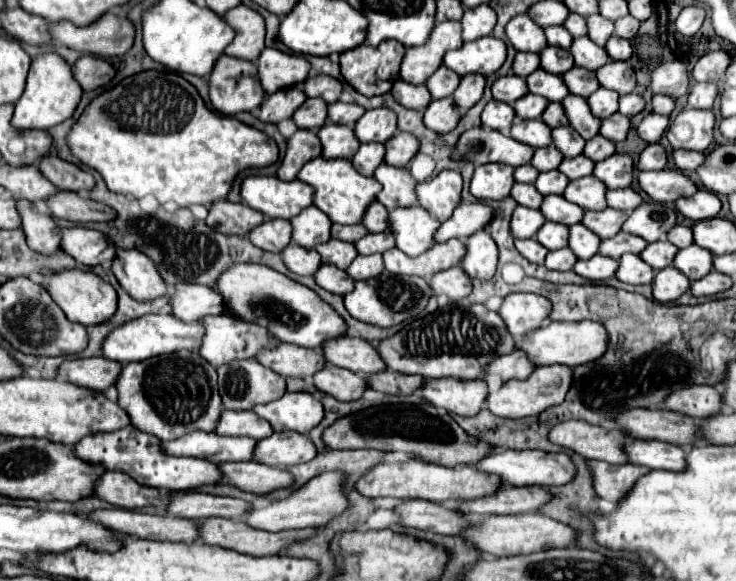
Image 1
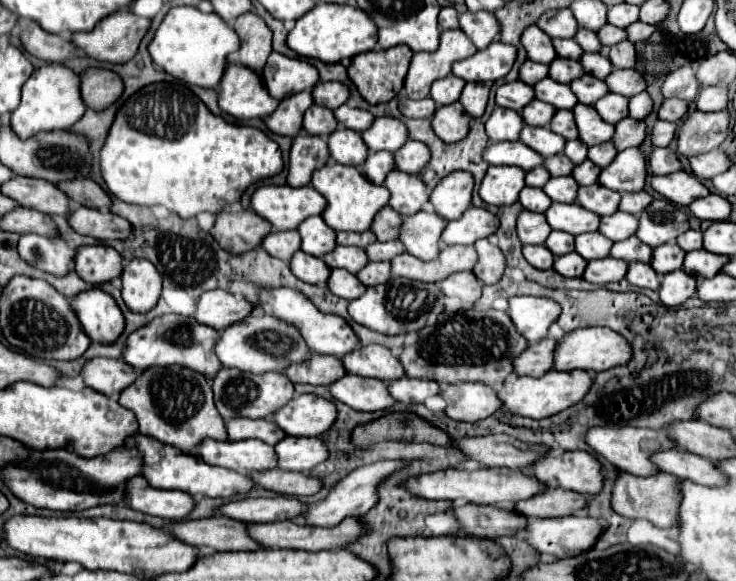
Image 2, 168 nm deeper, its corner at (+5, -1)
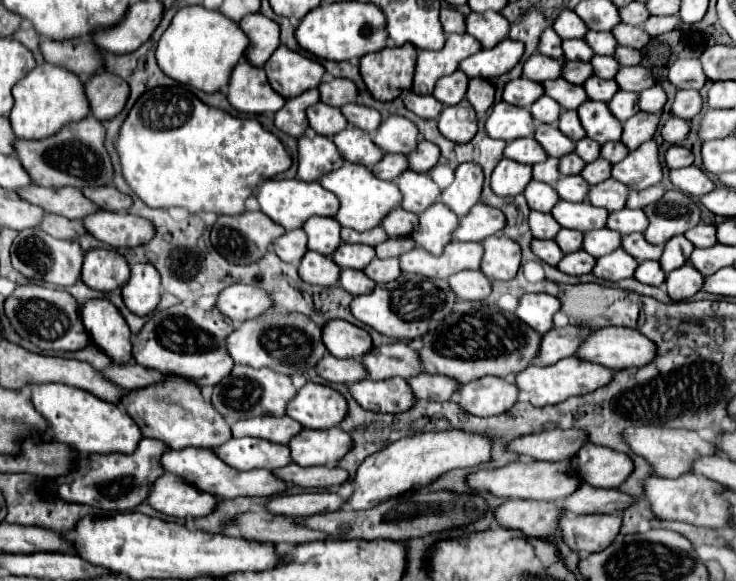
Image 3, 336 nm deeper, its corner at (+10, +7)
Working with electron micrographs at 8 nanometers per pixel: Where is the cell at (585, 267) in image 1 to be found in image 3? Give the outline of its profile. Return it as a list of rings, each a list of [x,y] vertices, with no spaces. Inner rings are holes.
[[[616,249],[604,257],[598,257],[592,273],[600,279],[620,281],[620,279],[632,277],[636,265],[638,265],[638,261],[628,257],[628,253],[624,253],[624,249]]]

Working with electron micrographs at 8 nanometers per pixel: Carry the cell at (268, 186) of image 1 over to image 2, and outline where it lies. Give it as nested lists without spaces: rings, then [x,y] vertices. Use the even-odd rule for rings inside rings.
[[[263,185],[253,193],[251,205],[275,231],[289,231],[297,229],[297,225],[309,215],[321,215],[321,209],[325,209],[325,197],[321,197],[311,185],[299,189],[289,185]]]

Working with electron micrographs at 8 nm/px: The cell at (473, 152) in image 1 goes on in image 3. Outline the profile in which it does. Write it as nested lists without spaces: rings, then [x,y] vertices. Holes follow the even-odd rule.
[[[524,137],[524,139],[514,139],[504,147],[504,157],[518,161],[518,163],[526,163],[526,165],[534,165],[544,161],[548,155],[544,153],[544,149],[540,149],[540,145],[536,143],[536,139],[532,137]]]

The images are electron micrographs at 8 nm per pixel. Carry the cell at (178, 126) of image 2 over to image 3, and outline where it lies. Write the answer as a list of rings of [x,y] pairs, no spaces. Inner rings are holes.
[[[156,87],[140,95],[124,119],[114,147],[120,157],[122,175],[128,187],[148,207],[184,207],[190,213],[212,211],[216,215],[236,215],[244,211],[244,201],[266,179],[292,165],[290,155],[276,135],[266,131],[256,119],[238,119],[226,111],[208,107],[188,87]]]

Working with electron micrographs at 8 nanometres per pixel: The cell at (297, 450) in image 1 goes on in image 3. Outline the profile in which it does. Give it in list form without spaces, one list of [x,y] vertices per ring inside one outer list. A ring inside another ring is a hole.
[[[340,427],[322,431],[302,429],[288,443],[290,457],[300,467],[334,463],[338,461],[338,457],[344,457],[348,445],[352,445],[352,439],[348,437],[348,433],[340,433]]]

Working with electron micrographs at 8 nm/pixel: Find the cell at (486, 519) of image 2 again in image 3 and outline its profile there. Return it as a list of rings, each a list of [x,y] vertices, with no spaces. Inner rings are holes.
[[[508,499],[494,511],[494,517],[500,527],[522,531],[528,537],[556,537],[556,517],[560,517],[560,513],[556,503]]]

